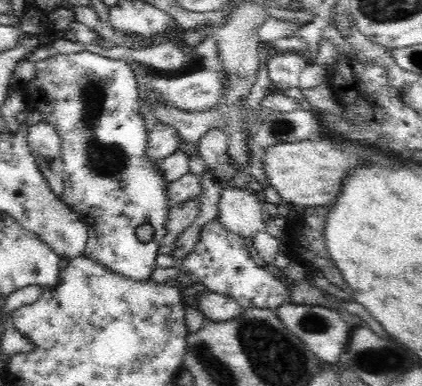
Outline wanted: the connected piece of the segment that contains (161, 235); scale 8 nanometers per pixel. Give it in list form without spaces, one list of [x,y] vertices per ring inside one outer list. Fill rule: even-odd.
[[[81,51],[78,53],[70,54],[56,54],[51,58],[45,58],[39,60],[35,64],[35,78],[31,78],[29,82],[22,83],[22,89],[27,96],[27,105],[29,110],[37,110],[42,113],[41,122],[45,122],[53,126],[60,135],[62,142],[62,160],[65,165],[63,173],[64,190],[62,199],[71,208],[79,214],[80,219],[87,225],[89,230],[89,240],[87,241],[83,256],[90,258],[93,261],[97,261],[100,265],[107,267],[107,269],[127,276],[129,278],[146,281],[151,278],[151,273],[155,270],[156,262],[155,256],[159,248],[160,243],[165,238],[167,233],[167,218],[170,211],[171,201],[168,196],[168,182],[160,172],[160,162],[152,162],[147,157],[147,144],[148,144],[148,131],[146,124],[144,123],[144,117],[140,113],[139,92],[137,91],[137,81],[135,81],[135,75],[133,75],[133,69],[129,66],[129,61],[125,59],[111,59],[103,57],[96,53],[89,51]],[[149,220],[149,224],[155,228],[155,248],[145,248],[147,244],[141,242],[136,236],[136,230],[145,224]]]

